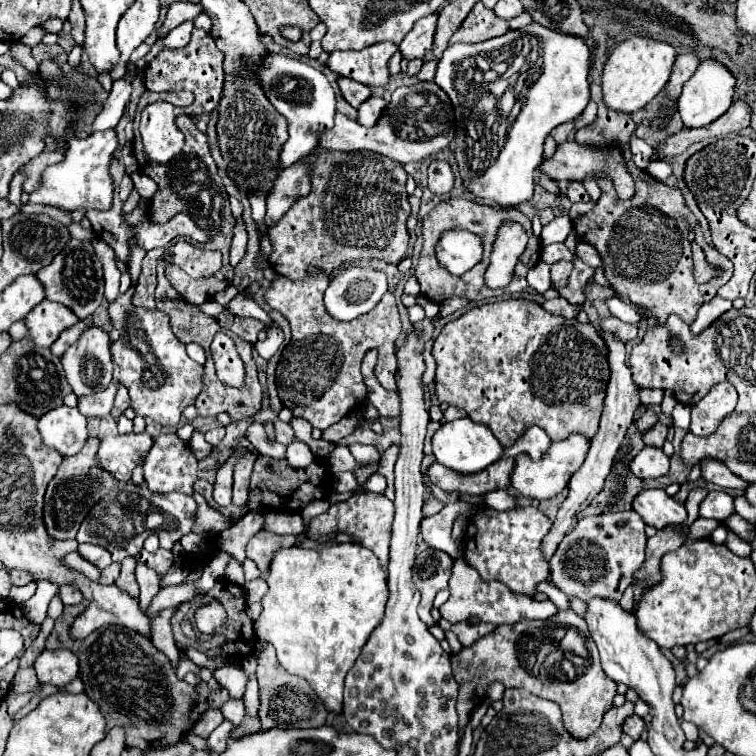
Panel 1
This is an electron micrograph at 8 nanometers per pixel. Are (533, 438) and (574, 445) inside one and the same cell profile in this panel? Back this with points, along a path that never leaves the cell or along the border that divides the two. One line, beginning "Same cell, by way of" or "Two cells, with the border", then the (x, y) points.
Two cells, with the border (521, 453), (532, 458), (532, 460), (534, 461), (541, 460), (541, 458), (543, 458), (543, 454), (549, 449), (549, 446), (552, 444), (552, 441)

